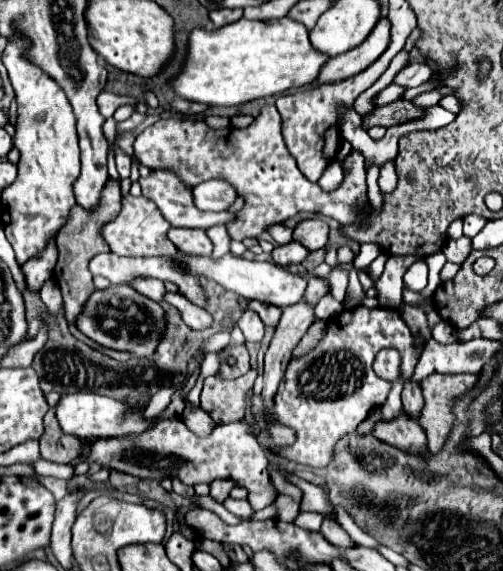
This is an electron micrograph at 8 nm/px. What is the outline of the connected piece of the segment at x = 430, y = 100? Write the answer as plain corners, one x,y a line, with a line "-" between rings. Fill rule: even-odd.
440,88
440,90
432,90
432,92
422,92
422,94
418,94
418,96
412,100
412,104
418,106
418,108
428,108
438,104
446,94
452,94
452,90

